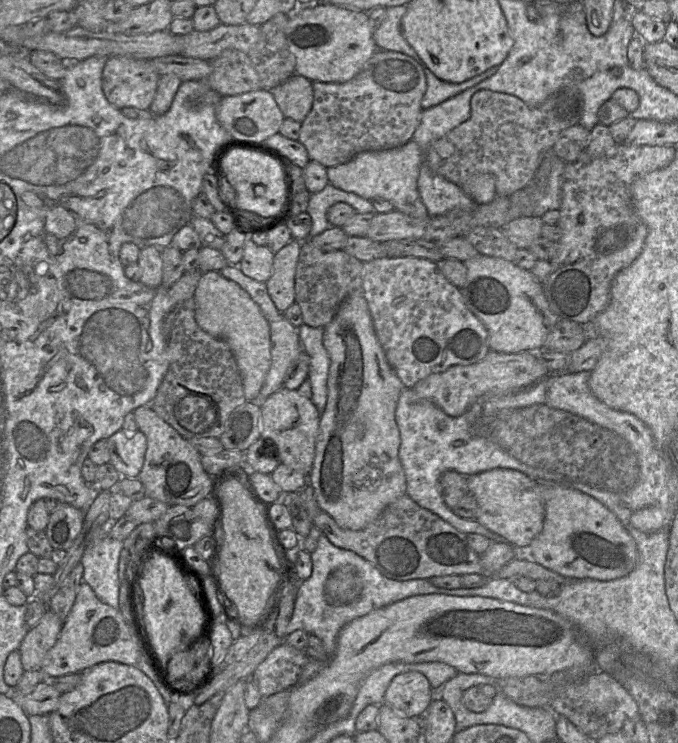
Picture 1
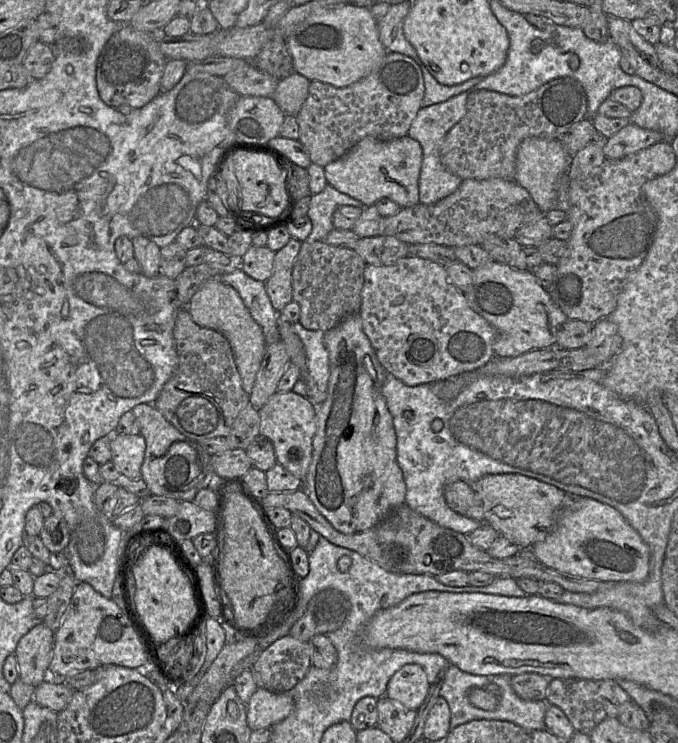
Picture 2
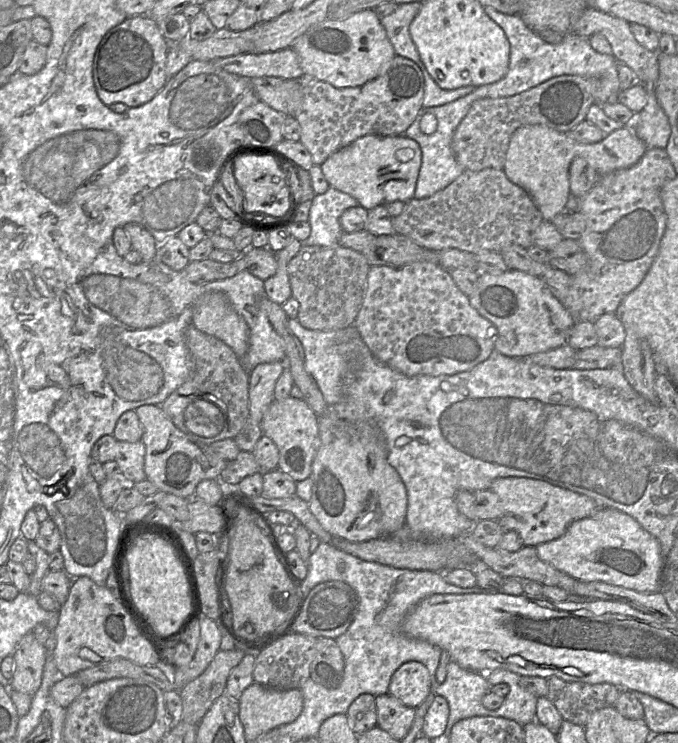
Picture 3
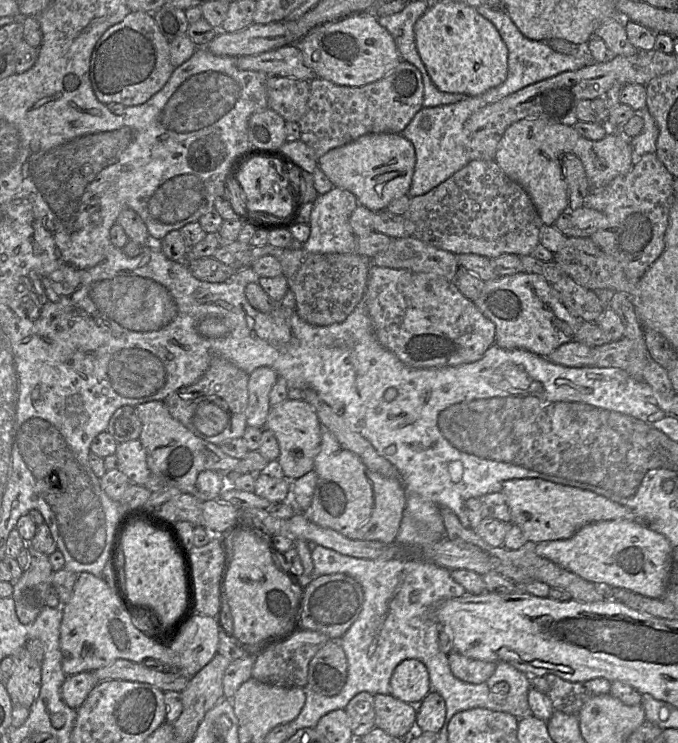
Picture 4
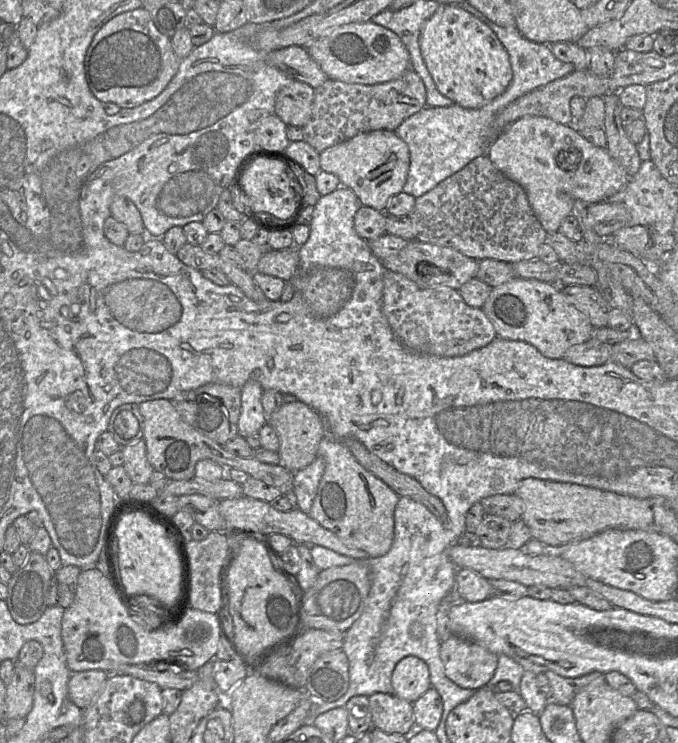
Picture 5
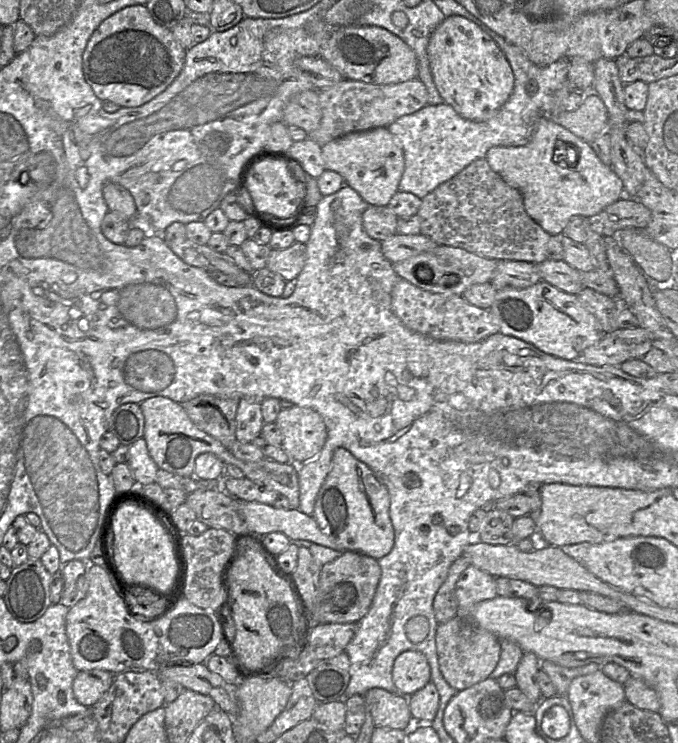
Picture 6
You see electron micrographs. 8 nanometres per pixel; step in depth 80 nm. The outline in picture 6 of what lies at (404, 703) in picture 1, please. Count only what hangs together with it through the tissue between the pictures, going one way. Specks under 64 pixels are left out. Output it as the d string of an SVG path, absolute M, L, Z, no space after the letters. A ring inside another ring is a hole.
M413 650L400 653L393 663L392 680L404 696L410 696L423 688L431 681L426 657Z

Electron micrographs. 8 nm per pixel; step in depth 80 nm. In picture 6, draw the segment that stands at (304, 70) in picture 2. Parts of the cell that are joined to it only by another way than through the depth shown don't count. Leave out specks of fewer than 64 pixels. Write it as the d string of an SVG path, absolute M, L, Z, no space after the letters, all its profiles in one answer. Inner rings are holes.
M379 26L335 28L323 44L319 56L339 71L343 79L370 84L395 84L417 77L414 51L398 36Z

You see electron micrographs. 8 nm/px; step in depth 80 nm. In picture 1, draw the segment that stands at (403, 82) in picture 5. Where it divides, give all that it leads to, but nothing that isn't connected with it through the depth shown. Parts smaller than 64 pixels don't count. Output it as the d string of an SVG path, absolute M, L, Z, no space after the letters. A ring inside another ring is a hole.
M378 49L350 81L315 81L312 88L313 105L301 123L298 141L305 146L310 161L329 168L347 163L361 152L389 150L409 142L422 111L426 77L412 57Z

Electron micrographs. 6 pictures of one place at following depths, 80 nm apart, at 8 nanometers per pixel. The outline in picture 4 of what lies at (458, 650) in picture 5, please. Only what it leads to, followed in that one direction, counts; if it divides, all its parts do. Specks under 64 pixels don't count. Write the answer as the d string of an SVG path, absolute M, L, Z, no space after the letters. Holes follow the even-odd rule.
M453 650L447 655L452 674L459 680L471 683L485 683L493 674L496 663L466 657Z

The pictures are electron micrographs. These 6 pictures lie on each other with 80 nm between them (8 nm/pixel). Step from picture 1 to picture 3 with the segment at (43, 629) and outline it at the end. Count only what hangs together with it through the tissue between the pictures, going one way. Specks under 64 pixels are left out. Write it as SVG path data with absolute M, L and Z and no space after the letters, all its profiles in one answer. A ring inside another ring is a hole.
M30 632L18 642L12 656L14 672L9 689L33 696L42 682L46 647Z

